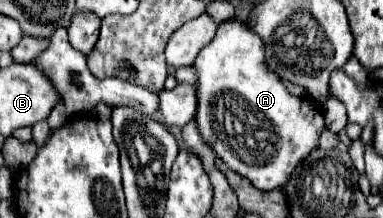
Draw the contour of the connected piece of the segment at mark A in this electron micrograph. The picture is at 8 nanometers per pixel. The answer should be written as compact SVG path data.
M225 20L217 26L217 32L209 46L201 48L199 56L195 58L193 70L197 74L195 124L199 128L201 138L233 172L249 178L255 188L281 188L281 184L289 180L289 172L293 172L293 168L303 160L303 156L317 148L319 132L325 128L321 108L317 108L311 100L297 98L287 92L279 76L267 70L263 40L239 20Z

